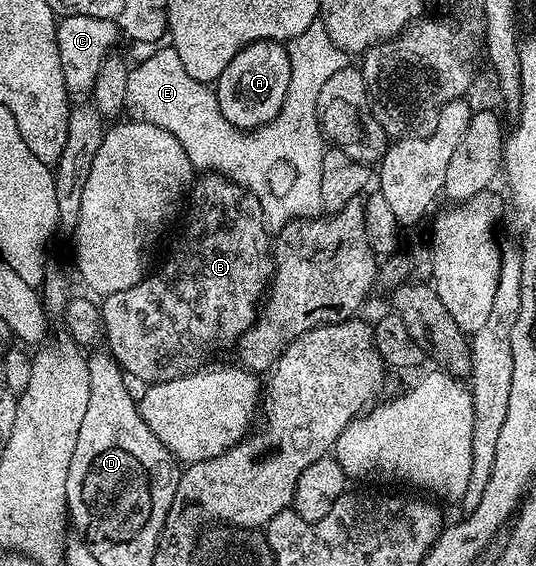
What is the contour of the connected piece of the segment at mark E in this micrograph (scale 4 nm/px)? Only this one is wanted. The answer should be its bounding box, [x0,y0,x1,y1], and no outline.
[125,21,348,232]

